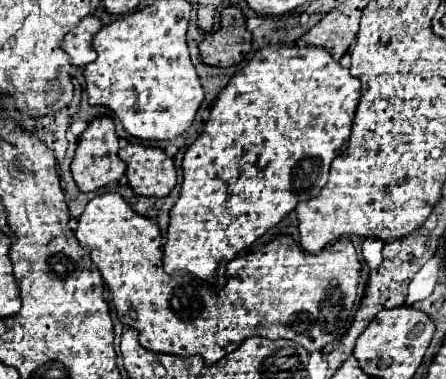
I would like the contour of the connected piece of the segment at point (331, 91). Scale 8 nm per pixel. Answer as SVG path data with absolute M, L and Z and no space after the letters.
M275 44L275 46L265 46L265 48L257 50L255 56L249 60L249 64L243 70L239 70L229 80L229 84L217 94L203 132L199 134L199 138L185 152L181 196L175 202L175 206L171 208L167 244L163 248L163 266L165 266L167 274L171 274L175 270L183 270L183 272L191 272L193 276L197 276L197 278L201 278L201 280L205 280L205 282L209 282L213 286L223 286L225 284L225 262L233 260L239 250L251 246L263 232L267 232L271 226L281 222L297 206L299 200L317 196L321 192L321 188L327 184L329 166L331 166L333 158L337 158L343 152L343 148L345 148L345 144L349 140L359 96L361 96L361 82L355 76L349 74L349 68L345 68L337 60L333 60L331 54L325 48L317 48L317 46L285 46L285 44L277 46Z

